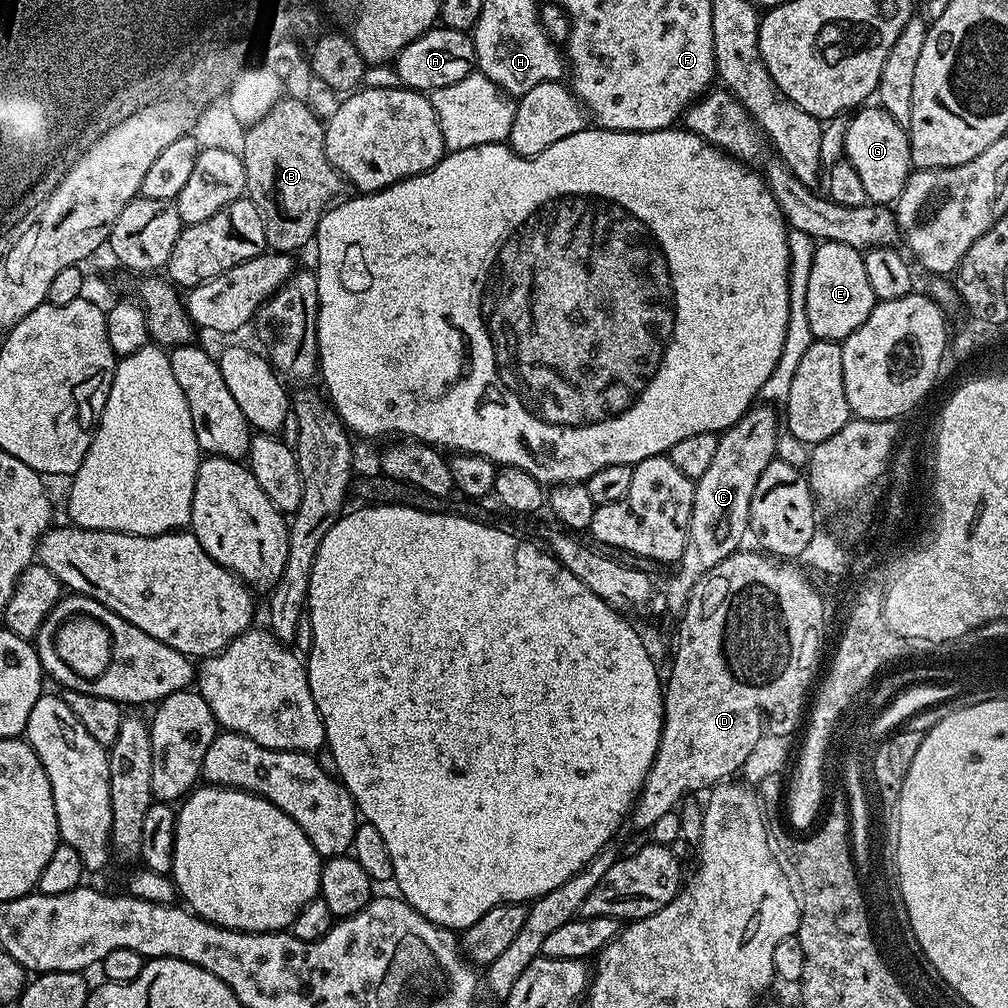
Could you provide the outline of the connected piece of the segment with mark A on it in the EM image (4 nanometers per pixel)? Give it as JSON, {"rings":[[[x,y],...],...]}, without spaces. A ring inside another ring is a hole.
{"rings":[[[433,26],[414,38],[402,49],[394,61],[396,72],[400,75],[399,83],[403,87],[417,92],[431,94],[437,88],[454,86],[454,82],[462,82],[476,68],[476,55],[469,33],[459,32],[453,28]]]}

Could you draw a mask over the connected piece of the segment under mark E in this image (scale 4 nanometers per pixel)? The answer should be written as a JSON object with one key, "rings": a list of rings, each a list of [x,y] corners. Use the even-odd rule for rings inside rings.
{"rings":[[[825,240],[817,243],[814,254],[814,266],[810,266],[810,283],[807,290],[807,314],[810,321],[810,330],[818,340],[834,340],[843,342],[874,310],[878,303],[874,290],[870,290],[870,278],[866,278],[864,252],[854,246],[846,246],[842,242]]]}

